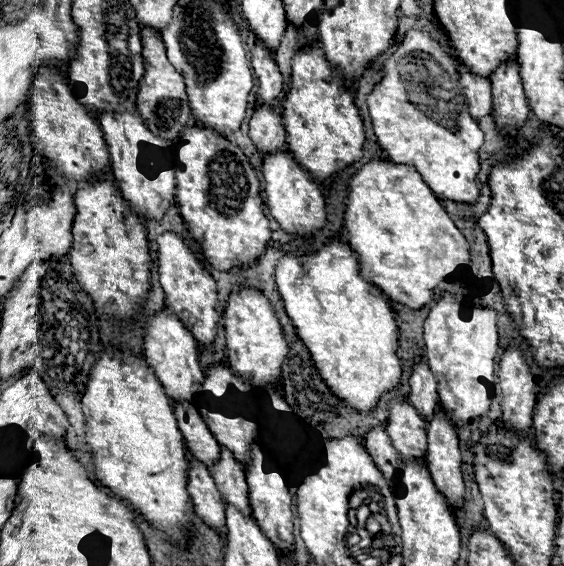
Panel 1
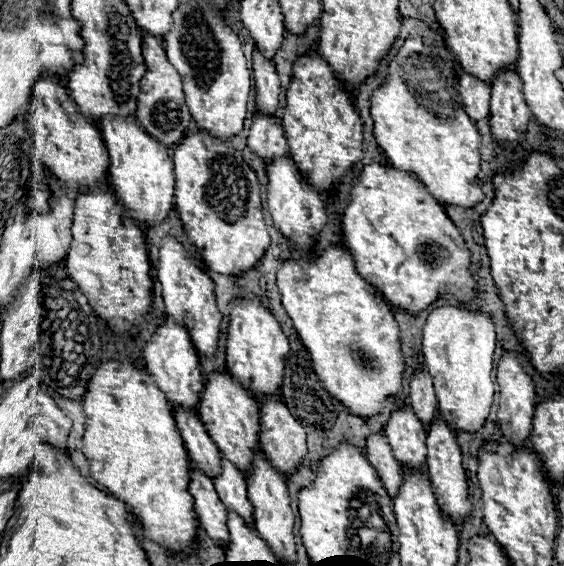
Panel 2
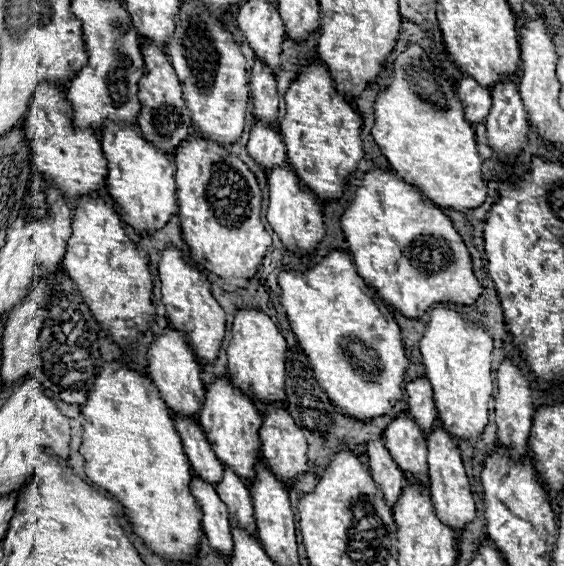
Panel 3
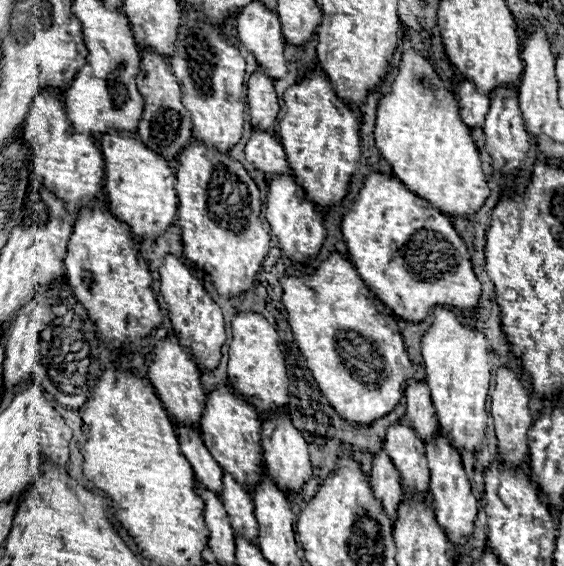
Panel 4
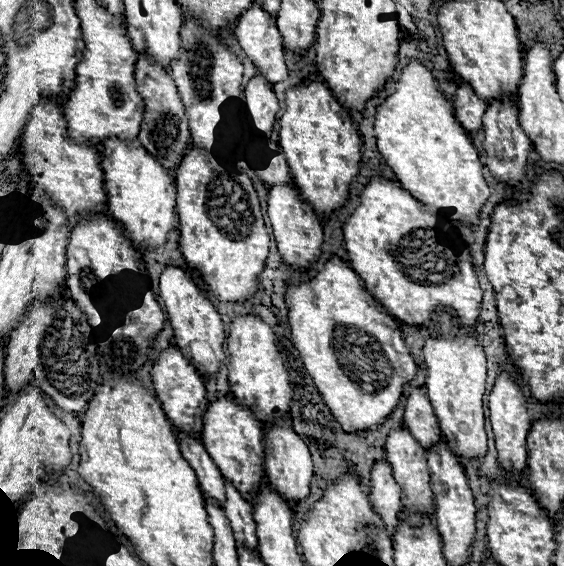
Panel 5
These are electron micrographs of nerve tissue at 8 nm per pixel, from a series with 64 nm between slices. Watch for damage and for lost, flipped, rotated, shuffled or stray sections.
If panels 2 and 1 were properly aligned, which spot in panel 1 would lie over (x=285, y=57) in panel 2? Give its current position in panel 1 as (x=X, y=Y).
(x=285, y=57)

